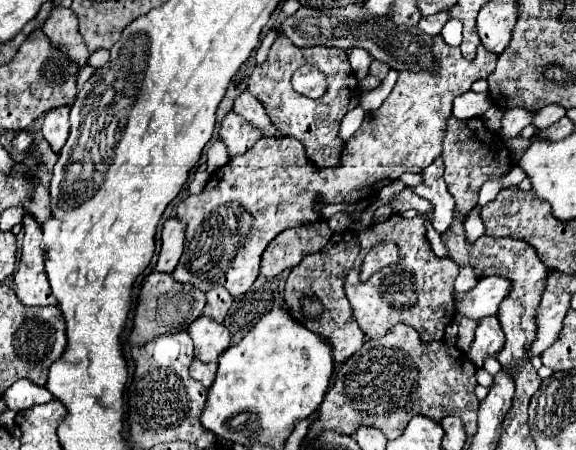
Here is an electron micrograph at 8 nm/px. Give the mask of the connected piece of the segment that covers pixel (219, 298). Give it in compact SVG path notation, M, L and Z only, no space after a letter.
M214 287L206 293L206 297L208 297L208 301L206 301L206 307L202 313L222 323L232 305L232 295L224 287Z

